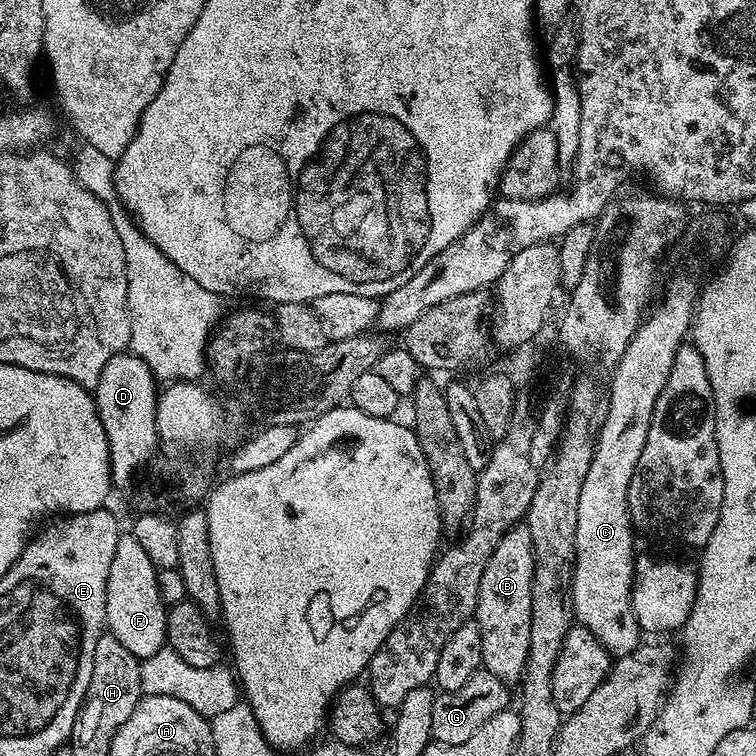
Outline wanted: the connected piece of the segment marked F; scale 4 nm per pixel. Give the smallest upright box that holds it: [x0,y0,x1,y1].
[106,534,168,661]

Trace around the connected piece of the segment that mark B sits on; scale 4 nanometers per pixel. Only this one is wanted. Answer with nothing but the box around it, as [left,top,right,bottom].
[475,523,534,682]

